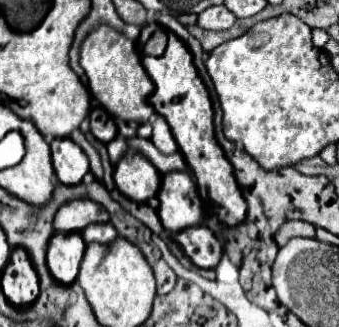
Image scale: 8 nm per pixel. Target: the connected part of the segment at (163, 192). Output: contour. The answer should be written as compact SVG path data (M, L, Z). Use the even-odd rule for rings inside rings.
M171 171L163 175L157 199L157 215L169 233L179 233L187 227L201 225L205 219L197 185L187 171Z

